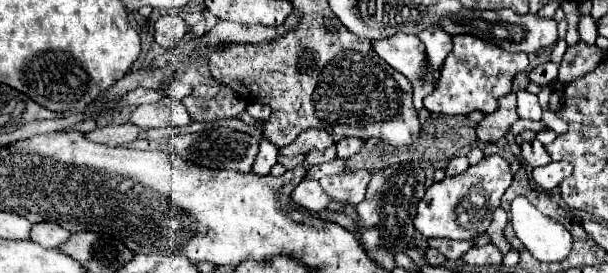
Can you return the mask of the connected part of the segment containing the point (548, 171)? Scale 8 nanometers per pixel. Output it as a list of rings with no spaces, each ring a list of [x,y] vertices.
[[[551,162],[547,166],[535,168],[533,170],[533,182],[543,188],[543,190],[553,190],[563,178],[571,174],[571,164],[569,162]]]

